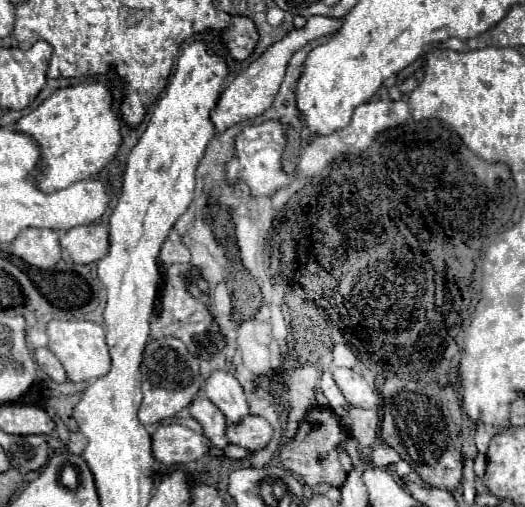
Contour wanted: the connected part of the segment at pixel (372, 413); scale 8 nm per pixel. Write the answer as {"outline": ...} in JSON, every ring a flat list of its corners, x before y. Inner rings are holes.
{"outline":[[347,406,349,418,353,422,353,438,363,446,371,448,377,442,377,426,379,426,379,410,377,408,357,408]]}

